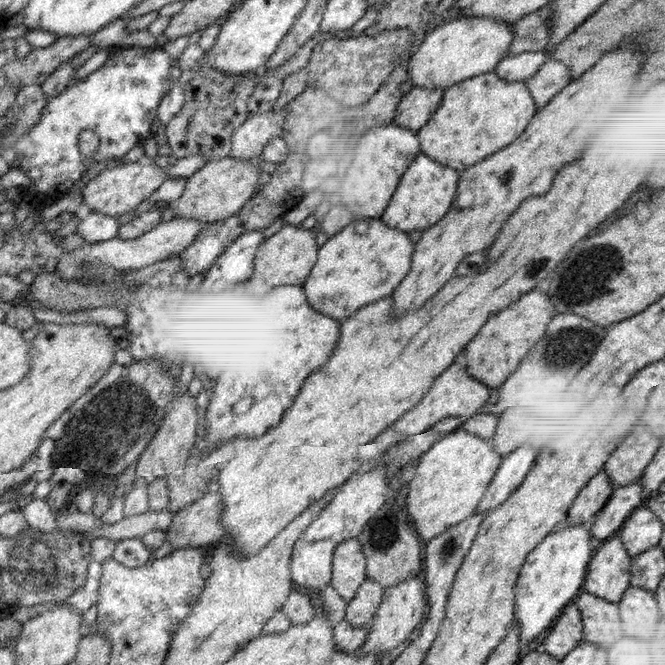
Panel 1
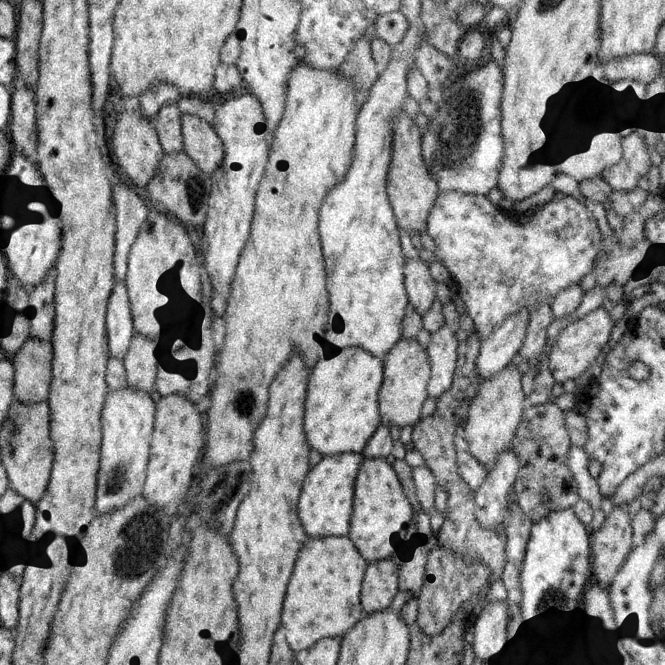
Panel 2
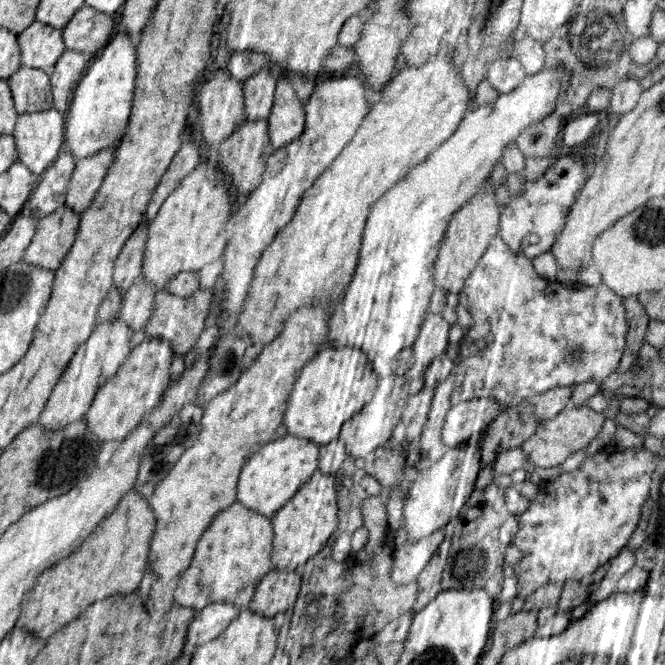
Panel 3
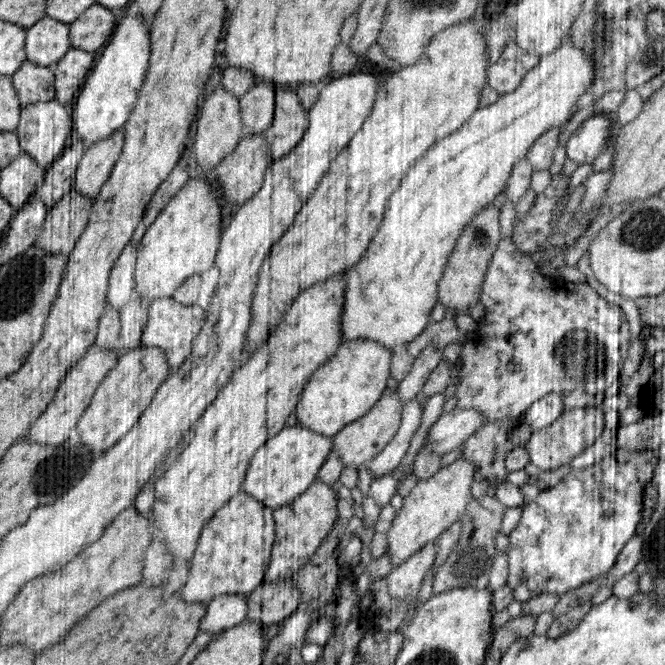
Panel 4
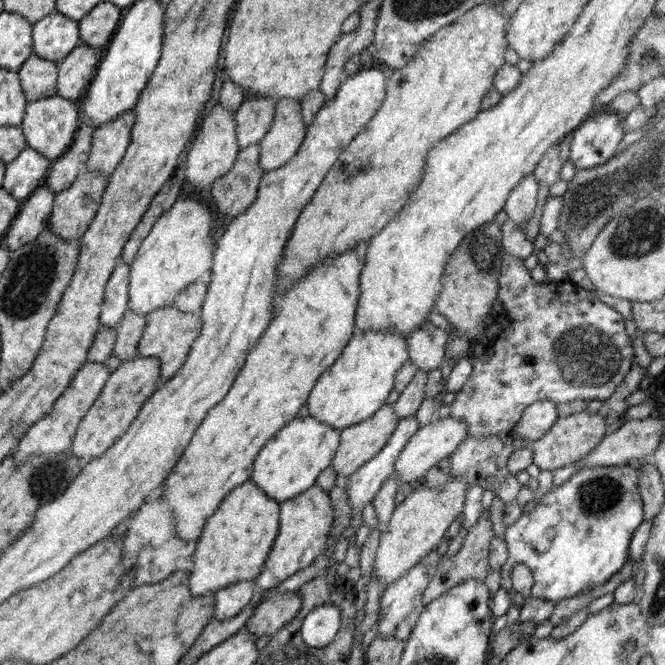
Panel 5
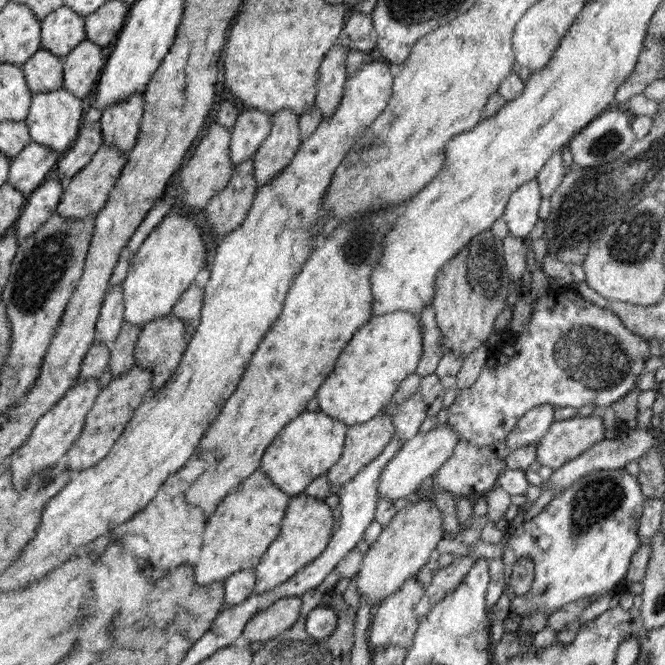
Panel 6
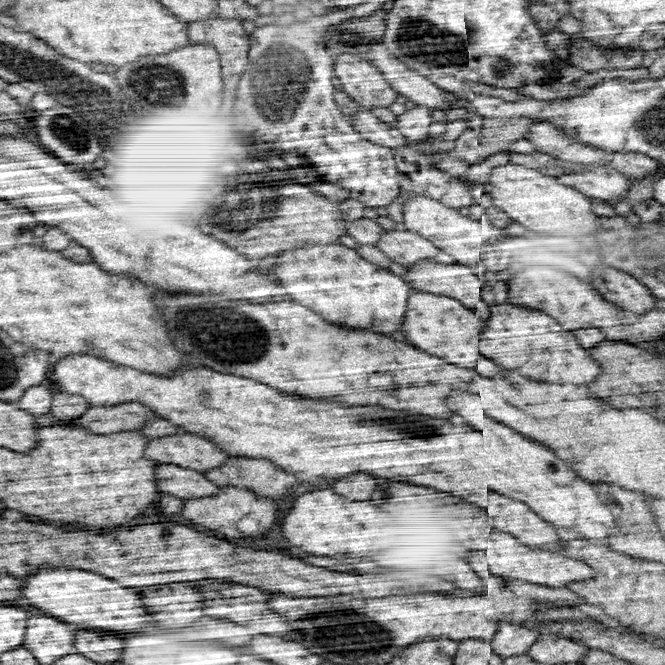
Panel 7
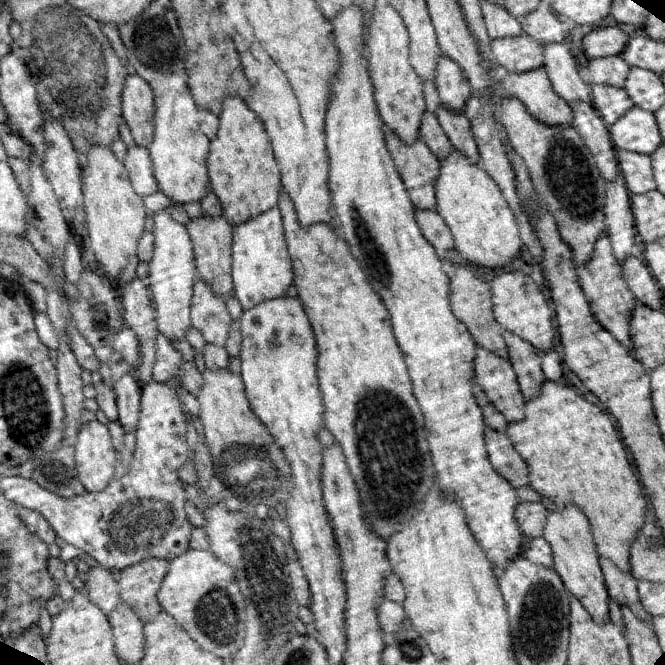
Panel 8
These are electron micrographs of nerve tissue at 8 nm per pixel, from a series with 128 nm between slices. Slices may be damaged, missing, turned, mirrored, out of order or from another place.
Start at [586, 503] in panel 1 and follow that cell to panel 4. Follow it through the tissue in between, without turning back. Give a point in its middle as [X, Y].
[98, 161]

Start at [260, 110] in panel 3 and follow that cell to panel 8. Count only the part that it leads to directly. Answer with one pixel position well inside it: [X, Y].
[524, 359]

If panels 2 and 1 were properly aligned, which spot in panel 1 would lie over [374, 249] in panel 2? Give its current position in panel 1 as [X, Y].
[235, 380]

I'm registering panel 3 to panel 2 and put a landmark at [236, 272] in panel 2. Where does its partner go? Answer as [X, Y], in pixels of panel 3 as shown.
[266, 240]

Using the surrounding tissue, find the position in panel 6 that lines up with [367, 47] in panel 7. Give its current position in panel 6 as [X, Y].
[605, 453]

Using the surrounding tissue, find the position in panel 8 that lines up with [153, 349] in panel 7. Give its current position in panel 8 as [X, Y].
[438, 478]

